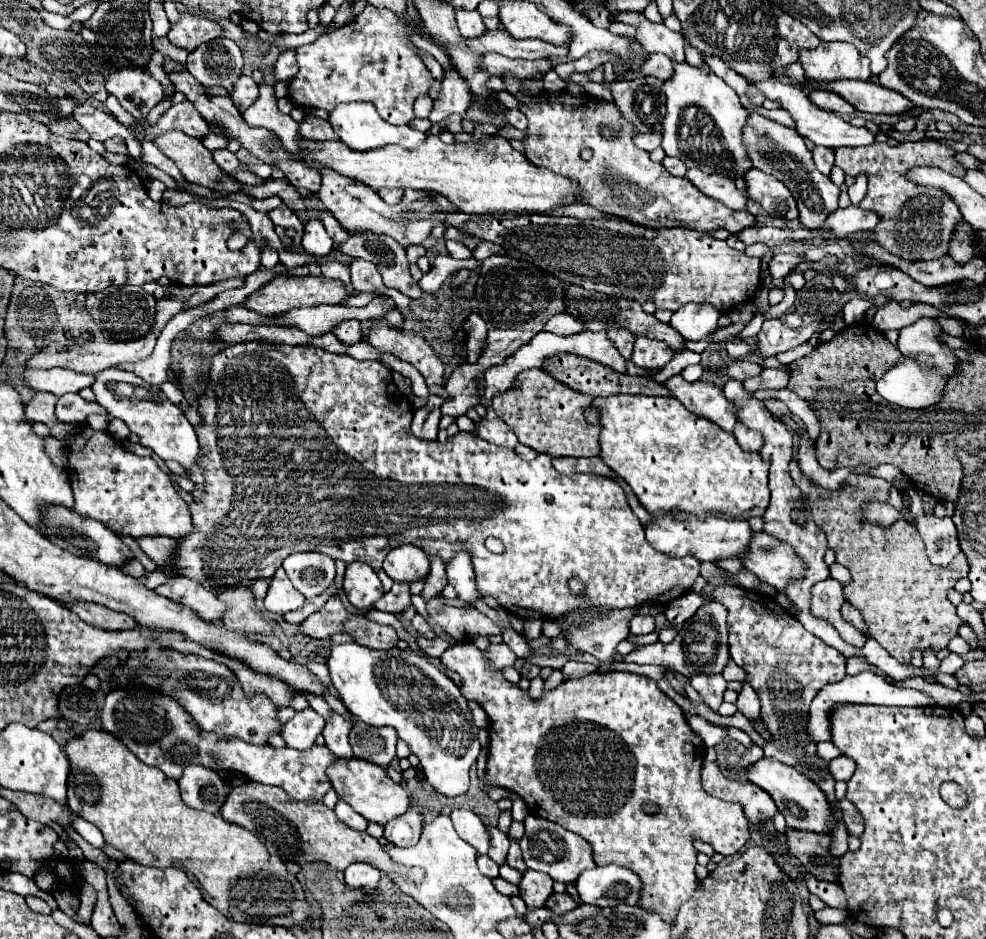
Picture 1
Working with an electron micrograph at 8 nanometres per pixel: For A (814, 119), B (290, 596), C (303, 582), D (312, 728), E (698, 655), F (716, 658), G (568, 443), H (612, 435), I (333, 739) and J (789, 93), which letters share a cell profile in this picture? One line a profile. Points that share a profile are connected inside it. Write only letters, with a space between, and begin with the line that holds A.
A J
B
C
D
E F
G
H
I

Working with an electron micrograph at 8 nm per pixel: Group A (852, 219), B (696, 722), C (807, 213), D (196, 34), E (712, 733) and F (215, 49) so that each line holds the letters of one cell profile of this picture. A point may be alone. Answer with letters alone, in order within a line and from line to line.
A
B E
C
D
F

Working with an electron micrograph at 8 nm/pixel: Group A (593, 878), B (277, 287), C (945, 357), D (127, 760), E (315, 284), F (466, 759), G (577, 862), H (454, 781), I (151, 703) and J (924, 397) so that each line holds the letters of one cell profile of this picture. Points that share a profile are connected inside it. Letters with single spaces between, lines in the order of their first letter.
A
B E
C J
D
F H
G
I

